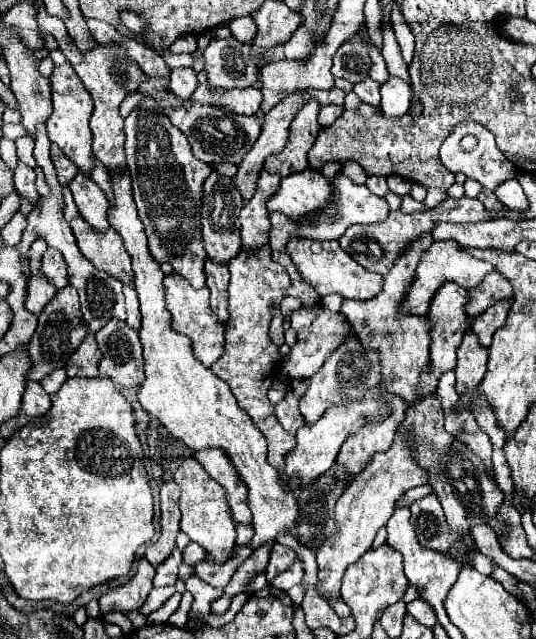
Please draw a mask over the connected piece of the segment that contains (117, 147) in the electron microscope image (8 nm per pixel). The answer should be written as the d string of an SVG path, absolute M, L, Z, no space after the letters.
M117 41L109 45L95 45L93 49L83 53L83 63L75 67L79 79L83 81L85 89L93 97L93 117L89 121L91 131L93 131L93 153L95 157L109 169L117 169L125 165L125 153L123 153L123 143L125 143L125 133L121 133L123 117L119 115L119 105L129 93L135 93L137 87L147 79L147 75L139 69L135 61L129 59L125 47Z

